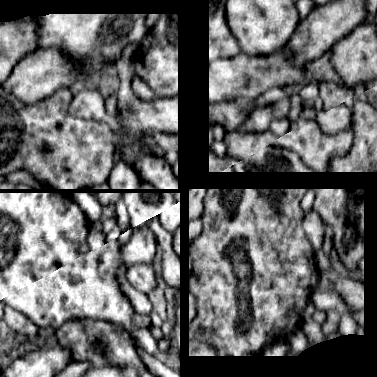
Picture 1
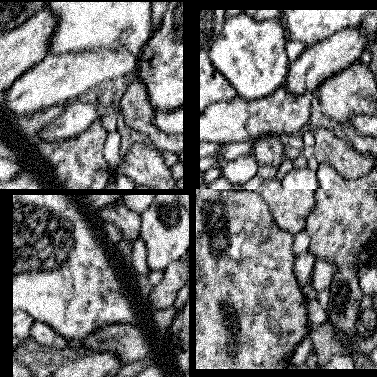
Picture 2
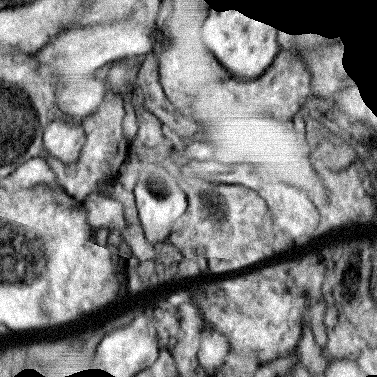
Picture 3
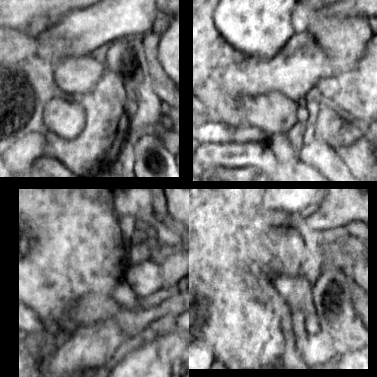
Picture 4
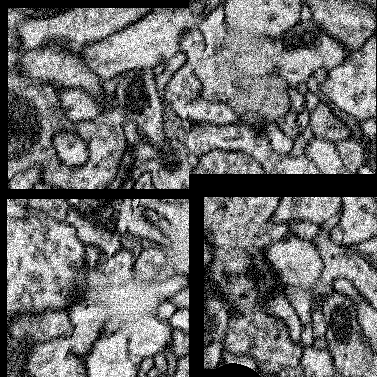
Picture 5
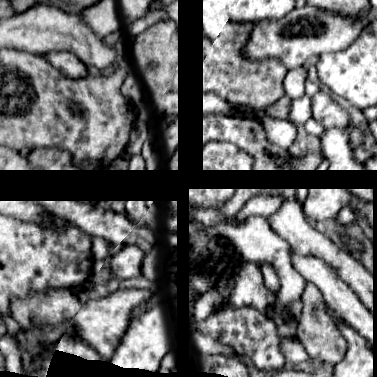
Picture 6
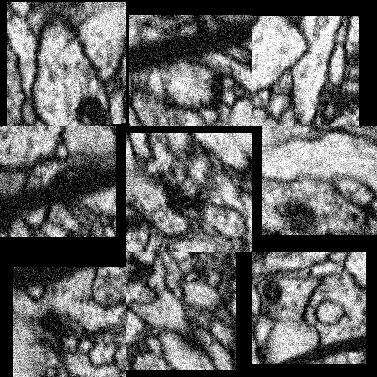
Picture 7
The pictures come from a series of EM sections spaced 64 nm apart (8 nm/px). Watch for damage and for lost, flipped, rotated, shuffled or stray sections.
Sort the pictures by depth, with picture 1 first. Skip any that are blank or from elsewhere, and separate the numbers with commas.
1, 2, 3, 4, 5, 6, 7

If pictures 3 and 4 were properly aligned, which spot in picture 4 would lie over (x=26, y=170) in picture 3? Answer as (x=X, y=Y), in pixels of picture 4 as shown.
(x=25, y=144)

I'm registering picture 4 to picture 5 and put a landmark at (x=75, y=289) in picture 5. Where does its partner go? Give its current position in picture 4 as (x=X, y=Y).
(x=113, y=267)

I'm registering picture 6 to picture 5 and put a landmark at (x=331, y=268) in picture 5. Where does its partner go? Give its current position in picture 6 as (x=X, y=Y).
(x=300, y=249)

